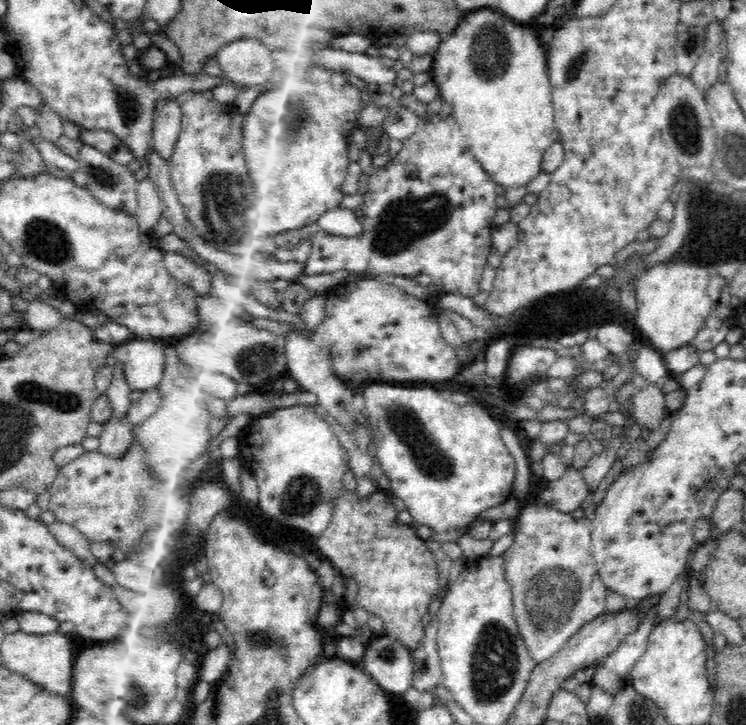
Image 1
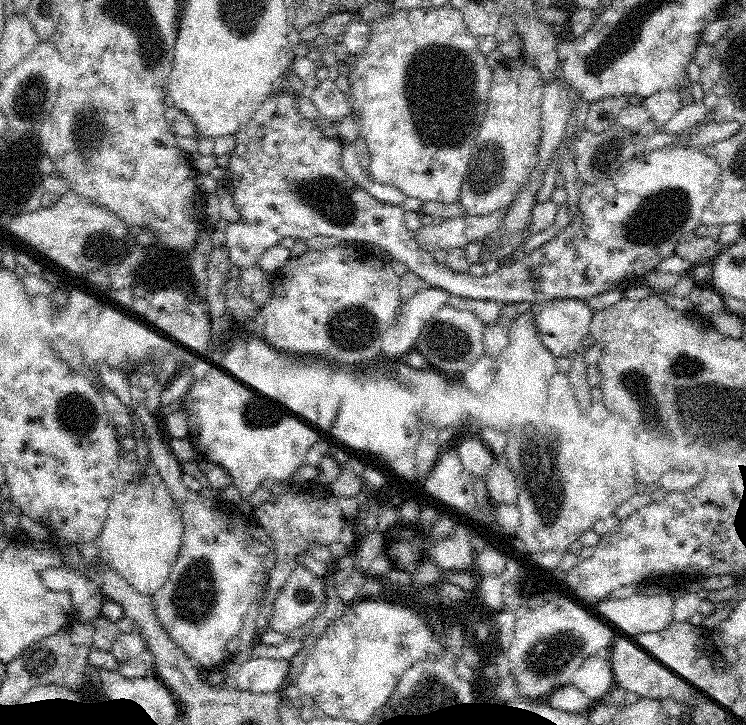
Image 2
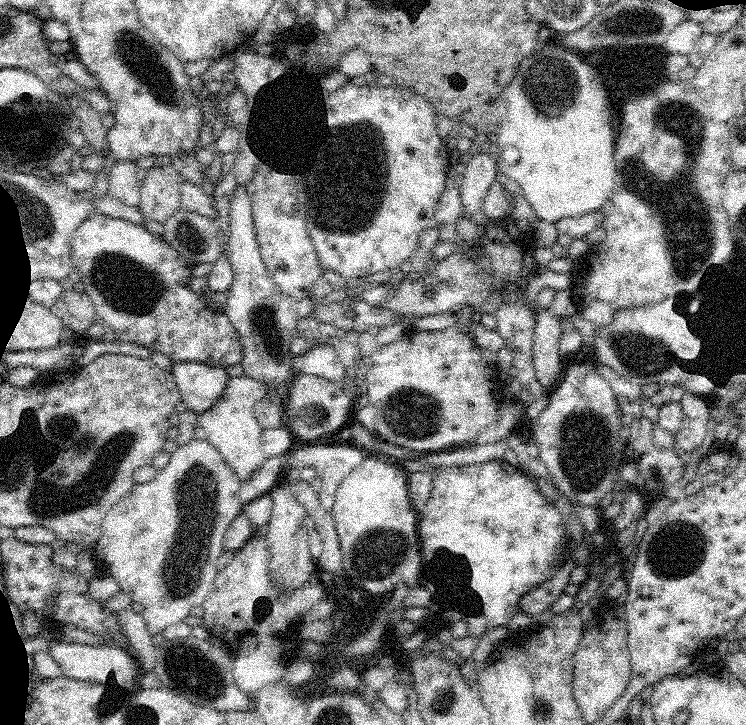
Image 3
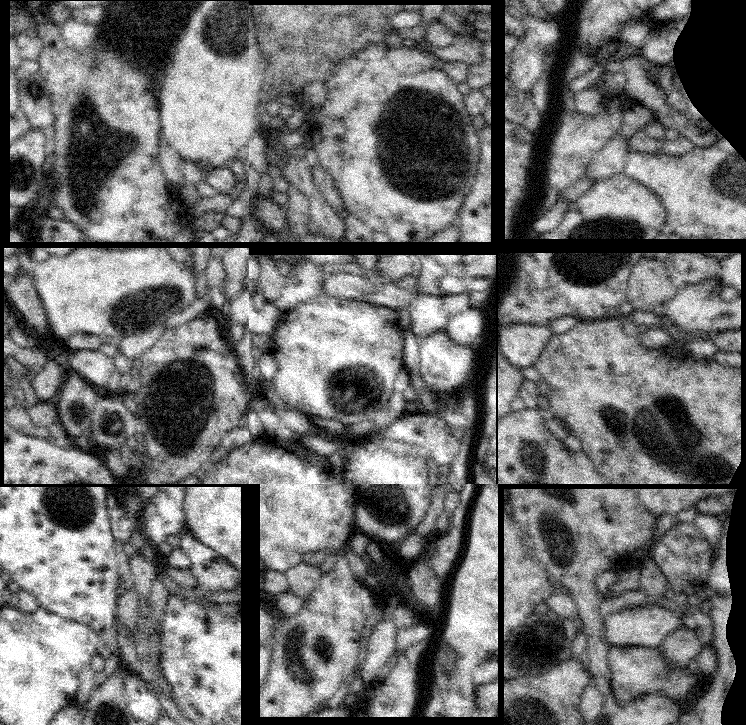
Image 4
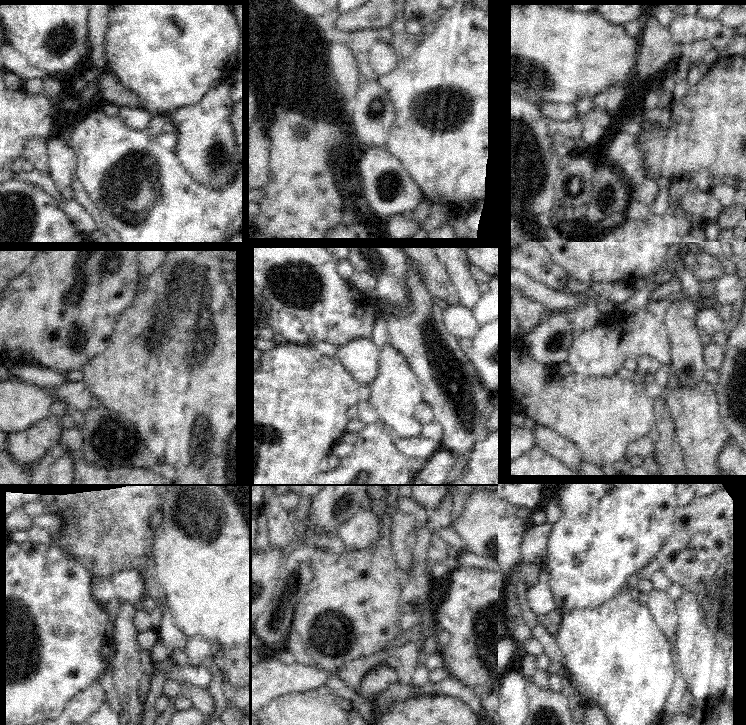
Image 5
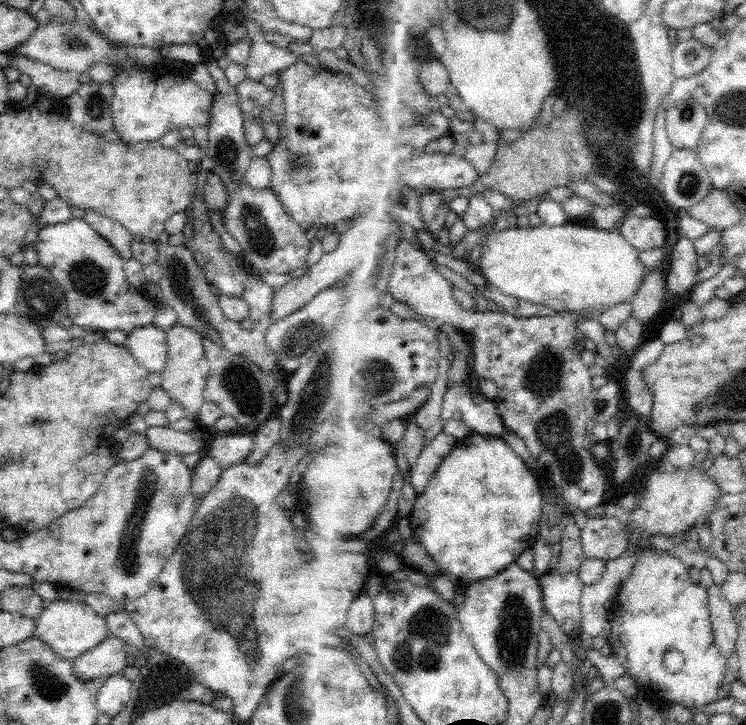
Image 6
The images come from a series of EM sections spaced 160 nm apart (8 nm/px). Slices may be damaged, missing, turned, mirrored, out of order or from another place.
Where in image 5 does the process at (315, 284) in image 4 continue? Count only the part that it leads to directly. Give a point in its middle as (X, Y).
(127, 672)

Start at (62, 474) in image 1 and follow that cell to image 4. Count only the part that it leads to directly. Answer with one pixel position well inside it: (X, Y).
(577, 517)

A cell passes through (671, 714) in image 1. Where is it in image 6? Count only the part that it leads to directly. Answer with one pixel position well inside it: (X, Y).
(659, 610)

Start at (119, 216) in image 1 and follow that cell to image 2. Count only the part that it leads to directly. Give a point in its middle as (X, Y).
(286, 181)

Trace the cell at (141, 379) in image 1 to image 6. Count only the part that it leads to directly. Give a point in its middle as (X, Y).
(148, 345)

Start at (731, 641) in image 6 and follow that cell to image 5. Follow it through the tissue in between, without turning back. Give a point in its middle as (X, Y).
(664, 610)

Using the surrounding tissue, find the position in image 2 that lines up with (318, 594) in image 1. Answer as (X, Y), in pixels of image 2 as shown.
(384, 537)

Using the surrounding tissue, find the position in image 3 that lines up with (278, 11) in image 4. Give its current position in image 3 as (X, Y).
(489, 54)

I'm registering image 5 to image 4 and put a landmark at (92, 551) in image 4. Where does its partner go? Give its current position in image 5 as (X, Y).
(558, 557)

